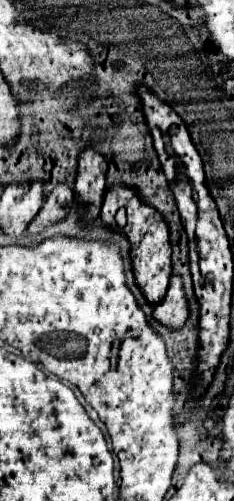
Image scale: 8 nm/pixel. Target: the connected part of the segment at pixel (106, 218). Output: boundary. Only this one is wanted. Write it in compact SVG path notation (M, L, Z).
M114 185L106 191L102 213L100 213L100 219L108 229L114 227L114 215L120 207L126 207L128 223L126 223L126 227L120 229L120 233L130 241L130 257L132 257L132 271L134 271L136 285L140 287L140 291L144 293L148 303L156 305L156 303L160 303L160 299L164 299L164 291L168 289L168 281L170 281L170 273L172 273L172 269L170 269L172 249L170 249L168 225L158 211L154 211L152 207L142 203L142 199L136 195L136 191L132 191L126 185Z

